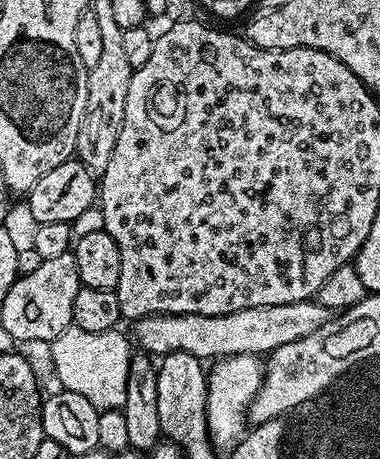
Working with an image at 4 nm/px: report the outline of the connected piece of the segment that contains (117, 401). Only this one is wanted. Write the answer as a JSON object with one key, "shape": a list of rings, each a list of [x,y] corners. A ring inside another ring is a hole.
{"shape":[[[73,326],[65,328],[49,345],[50,360],[63,389],[67,392],[84,394],[92,406],[99,410],[124,406],[128,390],[128,370],[132,355],[131,341],[122,330],[112,332],[89,332]]]}

